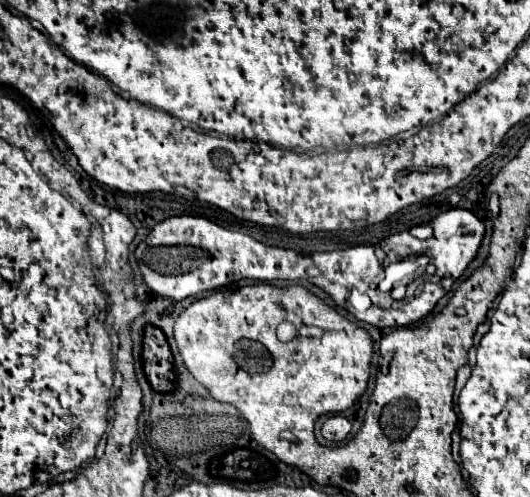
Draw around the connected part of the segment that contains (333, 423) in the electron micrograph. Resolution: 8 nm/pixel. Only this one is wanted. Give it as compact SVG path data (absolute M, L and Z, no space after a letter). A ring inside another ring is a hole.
M333 416L333 418L329 418L329 420L325 422L321 434L323 434L323 438L329 440L329 442L339 442L339 440L343 440L343 438L349 434L349 430L351 430L351 424L349 424L347 418L343 418L343 416Z

